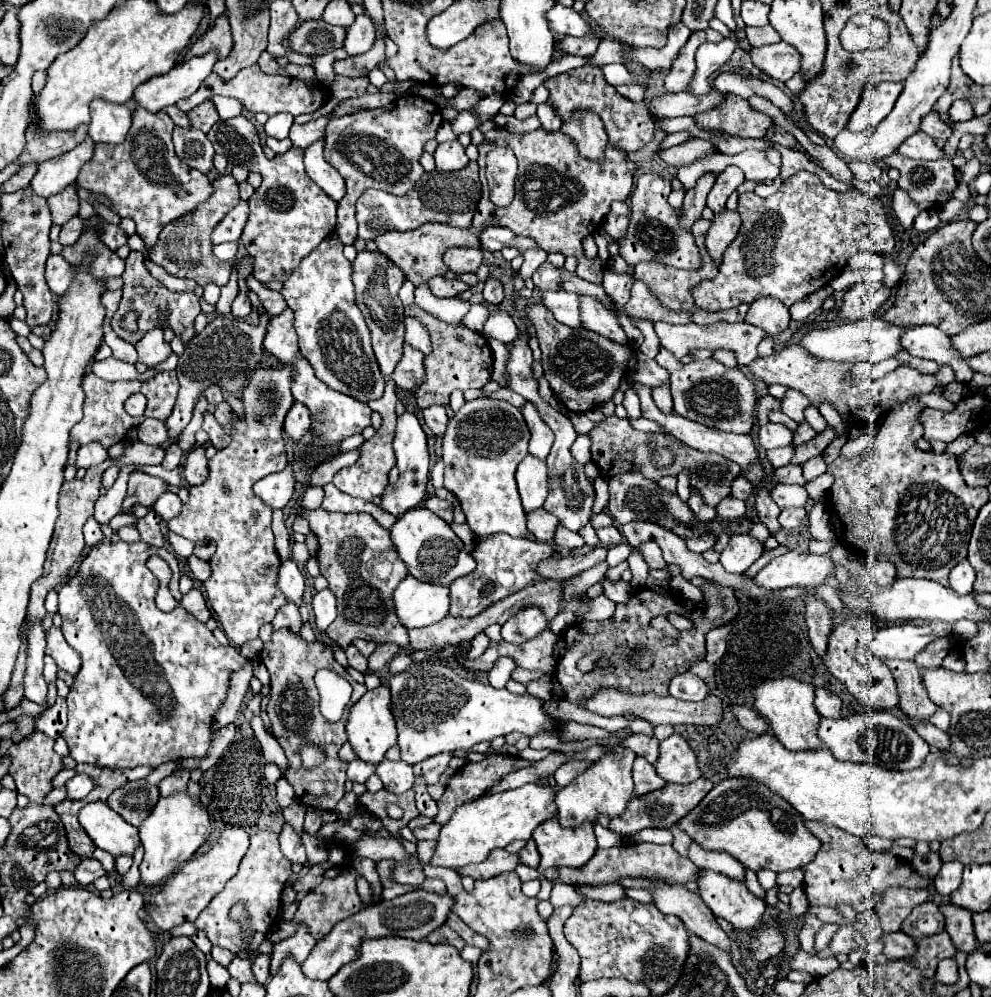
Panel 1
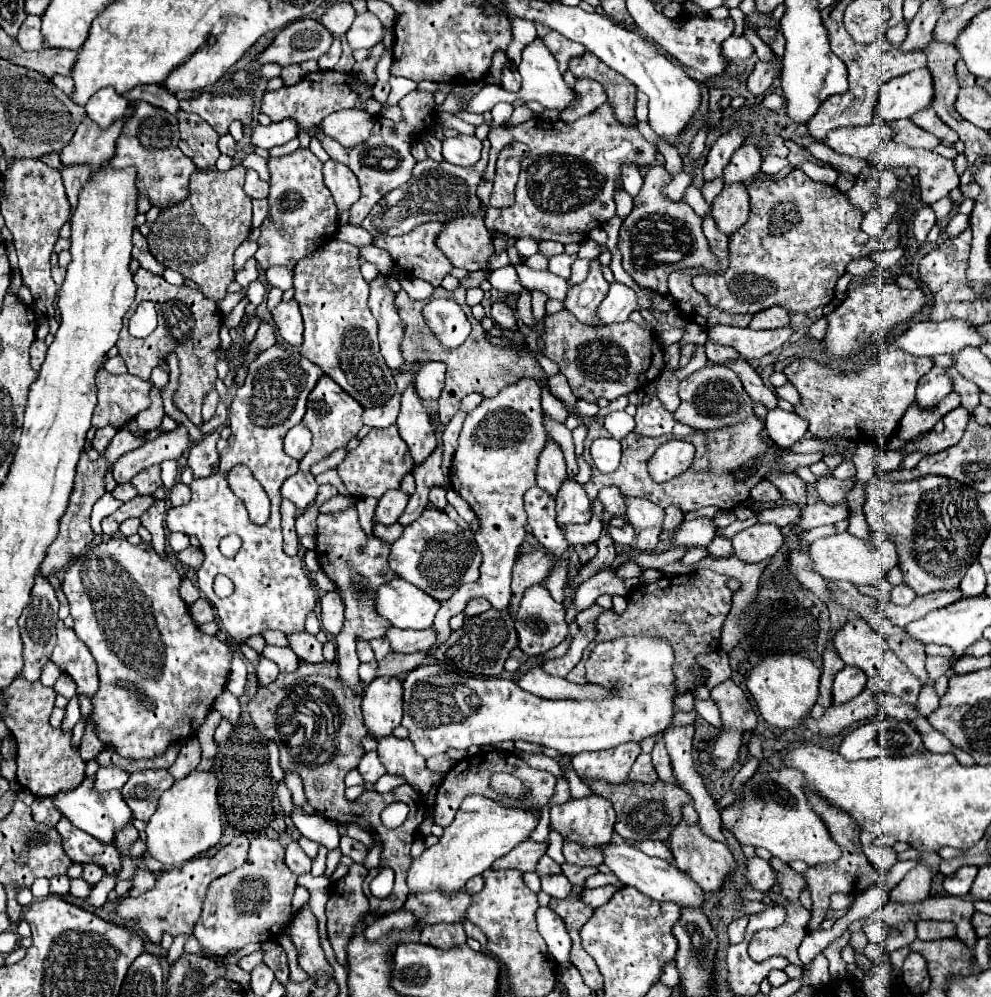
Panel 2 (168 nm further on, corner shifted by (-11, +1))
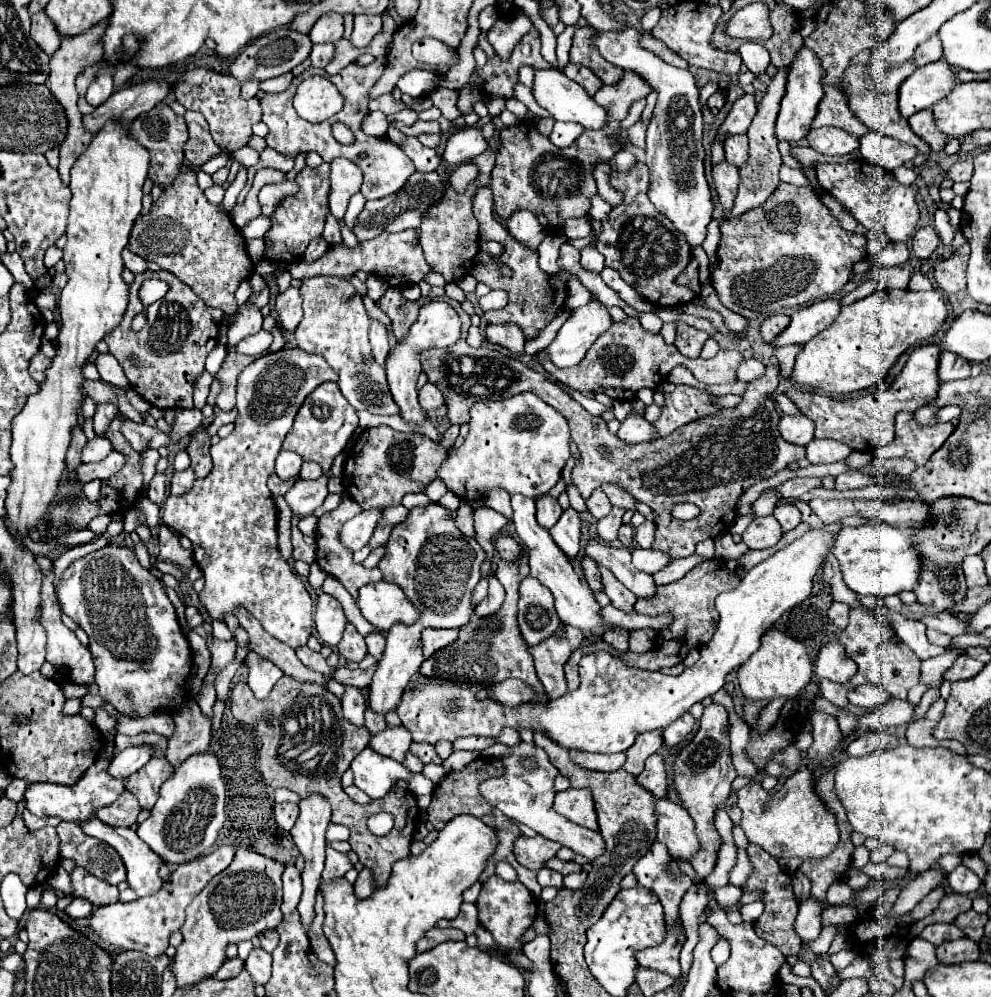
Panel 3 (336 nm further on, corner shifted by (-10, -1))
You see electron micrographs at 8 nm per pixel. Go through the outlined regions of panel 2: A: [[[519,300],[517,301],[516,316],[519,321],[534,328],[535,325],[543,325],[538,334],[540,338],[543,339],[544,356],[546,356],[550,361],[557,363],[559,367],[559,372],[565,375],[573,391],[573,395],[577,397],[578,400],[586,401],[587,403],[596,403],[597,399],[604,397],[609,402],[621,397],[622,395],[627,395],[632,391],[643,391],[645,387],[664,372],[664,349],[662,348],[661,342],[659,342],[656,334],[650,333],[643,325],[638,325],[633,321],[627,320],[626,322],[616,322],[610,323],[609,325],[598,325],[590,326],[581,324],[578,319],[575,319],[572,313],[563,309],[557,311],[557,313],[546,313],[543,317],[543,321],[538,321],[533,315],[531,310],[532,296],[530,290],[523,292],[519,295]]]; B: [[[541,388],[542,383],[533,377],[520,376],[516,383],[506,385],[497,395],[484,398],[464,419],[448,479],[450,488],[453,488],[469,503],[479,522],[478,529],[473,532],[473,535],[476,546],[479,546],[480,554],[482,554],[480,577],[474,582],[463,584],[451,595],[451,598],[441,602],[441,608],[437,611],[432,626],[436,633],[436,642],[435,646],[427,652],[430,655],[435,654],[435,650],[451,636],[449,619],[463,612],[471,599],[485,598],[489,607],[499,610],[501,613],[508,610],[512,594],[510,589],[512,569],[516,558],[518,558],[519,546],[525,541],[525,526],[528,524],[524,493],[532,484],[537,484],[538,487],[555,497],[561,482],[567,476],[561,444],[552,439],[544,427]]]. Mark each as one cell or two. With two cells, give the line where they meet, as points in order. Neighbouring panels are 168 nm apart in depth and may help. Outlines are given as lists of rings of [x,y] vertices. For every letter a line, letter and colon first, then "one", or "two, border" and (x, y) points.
A: one
B: two, border (550, 437), (538, 454), (535, 467), (536, 483)

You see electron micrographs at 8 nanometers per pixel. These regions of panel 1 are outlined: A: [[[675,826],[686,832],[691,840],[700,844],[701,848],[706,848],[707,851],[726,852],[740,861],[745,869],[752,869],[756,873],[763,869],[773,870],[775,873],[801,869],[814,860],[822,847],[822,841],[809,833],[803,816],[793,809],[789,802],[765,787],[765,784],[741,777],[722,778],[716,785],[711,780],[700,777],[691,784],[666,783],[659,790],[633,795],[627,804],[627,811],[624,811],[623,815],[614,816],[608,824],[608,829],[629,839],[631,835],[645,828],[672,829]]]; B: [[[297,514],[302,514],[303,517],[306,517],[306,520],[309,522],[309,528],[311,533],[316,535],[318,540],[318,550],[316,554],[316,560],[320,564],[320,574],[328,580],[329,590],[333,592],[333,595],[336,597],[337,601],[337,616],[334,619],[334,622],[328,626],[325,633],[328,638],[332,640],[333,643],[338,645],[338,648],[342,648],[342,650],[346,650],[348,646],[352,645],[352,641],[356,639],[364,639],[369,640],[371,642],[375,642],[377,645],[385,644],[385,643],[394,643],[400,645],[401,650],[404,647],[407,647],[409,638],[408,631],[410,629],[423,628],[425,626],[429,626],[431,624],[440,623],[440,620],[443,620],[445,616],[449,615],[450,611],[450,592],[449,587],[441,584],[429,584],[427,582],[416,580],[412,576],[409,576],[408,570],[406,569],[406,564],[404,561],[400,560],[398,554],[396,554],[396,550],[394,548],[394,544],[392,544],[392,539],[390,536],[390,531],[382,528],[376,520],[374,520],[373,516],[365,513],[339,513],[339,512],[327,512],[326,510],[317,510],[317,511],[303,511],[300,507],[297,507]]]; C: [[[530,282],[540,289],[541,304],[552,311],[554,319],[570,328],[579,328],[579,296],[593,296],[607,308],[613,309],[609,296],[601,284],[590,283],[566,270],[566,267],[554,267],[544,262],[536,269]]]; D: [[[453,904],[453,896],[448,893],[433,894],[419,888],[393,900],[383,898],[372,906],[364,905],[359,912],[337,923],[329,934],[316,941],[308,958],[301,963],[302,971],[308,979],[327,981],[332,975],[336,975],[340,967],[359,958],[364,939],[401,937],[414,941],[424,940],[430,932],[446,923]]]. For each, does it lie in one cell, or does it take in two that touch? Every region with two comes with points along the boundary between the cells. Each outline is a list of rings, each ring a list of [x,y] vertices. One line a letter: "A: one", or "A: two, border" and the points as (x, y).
A: two, border (714, 784), (705, 796), (676, 825)
B: two, border (408, 574), (391, 593), (395, 616), (408, 630)
C: two, border (540, 289), (563, 289), (574, 293), (578, 297)
D: one

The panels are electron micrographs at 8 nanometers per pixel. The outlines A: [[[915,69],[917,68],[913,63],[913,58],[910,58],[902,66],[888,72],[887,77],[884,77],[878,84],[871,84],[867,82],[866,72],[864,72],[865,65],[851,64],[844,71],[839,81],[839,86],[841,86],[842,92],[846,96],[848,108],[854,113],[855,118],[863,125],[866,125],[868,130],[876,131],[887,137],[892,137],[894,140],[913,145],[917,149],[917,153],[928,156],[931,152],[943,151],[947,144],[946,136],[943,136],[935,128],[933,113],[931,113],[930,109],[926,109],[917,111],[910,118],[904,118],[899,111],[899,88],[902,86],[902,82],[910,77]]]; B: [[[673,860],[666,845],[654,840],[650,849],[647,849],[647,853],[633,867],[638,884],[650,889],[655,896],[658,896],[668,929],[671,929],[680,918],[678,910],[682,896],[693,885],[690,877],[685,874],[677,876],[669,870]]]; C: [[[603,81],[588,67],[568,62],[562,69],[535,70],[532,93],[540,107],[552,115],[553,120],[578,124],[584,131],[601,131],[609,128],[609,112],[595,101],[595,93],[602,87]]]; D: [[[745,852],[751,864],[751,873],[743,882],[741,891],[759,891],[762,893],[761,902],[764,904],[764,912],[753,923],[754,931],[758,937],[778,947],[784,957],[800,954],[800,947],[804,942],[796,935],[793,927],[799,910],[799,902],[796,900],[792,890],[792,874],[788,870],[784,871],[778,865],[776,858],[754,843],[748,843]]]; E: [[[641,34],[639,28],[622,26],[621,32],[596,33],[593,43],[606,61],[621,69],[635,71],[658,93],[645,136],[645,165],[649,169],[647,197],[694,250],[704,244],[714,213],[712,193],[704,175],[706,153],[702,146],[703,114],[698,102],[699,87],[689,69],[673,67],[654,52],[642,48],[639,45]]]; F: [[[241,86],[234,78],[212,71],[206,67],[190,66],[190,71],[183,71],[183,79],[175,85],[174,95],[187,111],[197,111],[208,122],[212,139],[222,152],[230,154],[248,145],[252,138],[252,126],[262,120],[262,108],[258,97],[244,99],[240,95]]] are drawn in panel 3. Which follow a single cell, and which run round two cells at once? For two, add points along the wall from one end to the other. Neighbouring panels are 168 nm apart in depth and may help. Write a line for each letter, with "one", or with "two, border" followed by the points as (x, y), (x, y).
A: two, border (907, 118), (909, 127), (931, 151)
B: one
C: two, border (562, 69), (567, 76), (580, 84), (593, 97)
D: one
E: one
F: one

